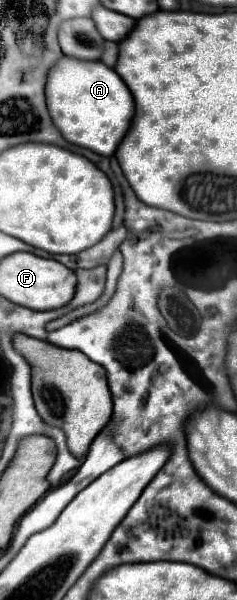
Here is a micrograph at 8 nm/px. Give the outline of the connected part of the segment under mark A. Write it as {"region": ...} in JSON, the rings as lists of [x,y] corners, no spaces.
{"region":[[[61,57],[49,71],[45,95],[47,109],[53,115],[53,123],[57,123],[61,135],[69,143],[91,149],[103,157],[111,157],[117,151],[121,137],[127,135],[133,123],[135,103],[131,91],[125,87],[121,77],[101,61],[89,63]]]}

